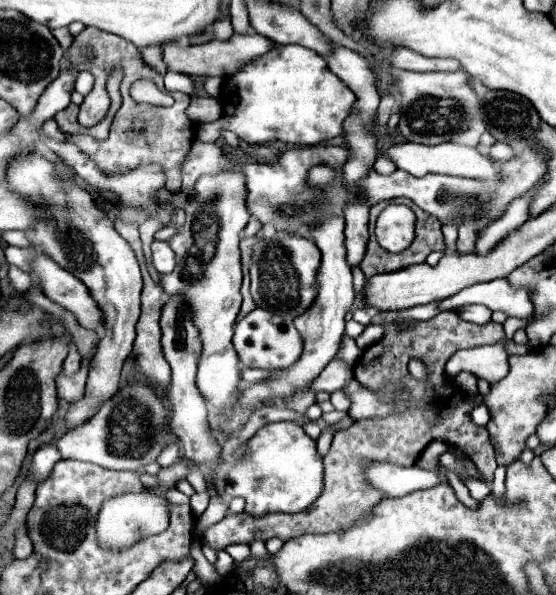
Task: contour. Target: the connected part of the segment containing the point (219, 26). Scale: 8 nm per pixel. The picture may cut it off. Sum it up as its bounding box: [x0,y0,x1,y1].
[212,18,234,40]

